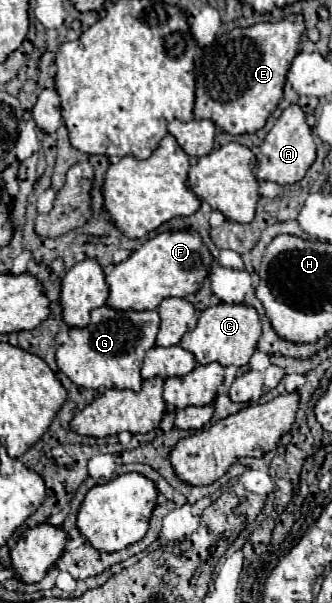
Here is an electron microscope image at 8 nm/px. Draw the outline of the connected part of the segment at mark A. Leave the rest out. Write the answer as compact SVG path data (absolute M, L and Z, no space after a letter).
M289 106L283 110L271 132L265 136L263 144L259 146L257 152L257 164L255 164L255 178L259 182L275 182L279 186L285 184L295 184L299 182L311 164L315 162L315 142L311 128L305 122L305 114L299 106Z

